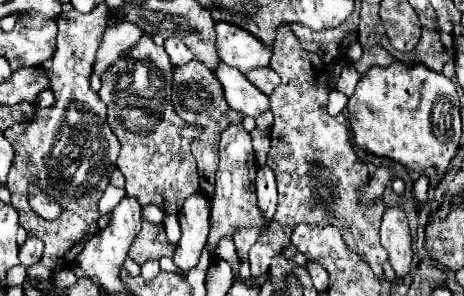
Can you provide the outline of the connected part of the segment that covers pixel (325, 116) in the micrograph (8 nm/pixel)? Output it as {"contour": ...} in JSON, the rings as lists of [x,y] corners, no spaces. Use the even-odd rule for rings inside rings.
{"contour":[[[289,27],[277,29],[271,69],[281,77],[281,85],[271,93],[271,111],[275,123],[269,131],[271,149],[267,165],[277,177],[279,203],[273,215],[271,227],[263,231],[263,237],[251,247],[251,275],[263,275],[269,263],[291,243],[295,225],[307,223],[317,227],[337,227],[347,247],[359,255],[373,269],[377,279],[383,279],[383,267],[379,261],[387,261],[387,251],[379,243],[379,223],[385,211],[381,199],[365,205],[359,199],[359,189],[369,181],[367,163],[363,163],[353,147],[349,121],[345,113],[329,115],[329,71],[325,71],[321,59],[305,51],[291,35]]]}

